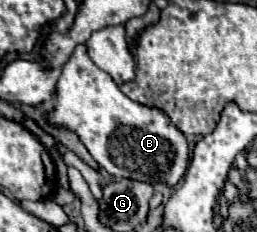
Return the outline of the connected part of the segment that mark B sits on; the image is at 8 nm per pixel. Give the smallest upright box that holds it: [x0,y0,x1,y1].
[50,43,190,187]

